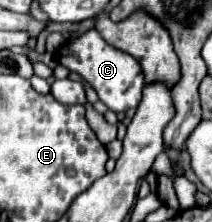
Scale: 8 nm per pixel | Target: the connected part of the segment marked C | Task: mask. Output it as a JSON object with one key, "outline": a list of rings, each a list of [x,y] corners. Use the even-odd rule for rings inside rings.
{"outline":[[[88,30],[78,38],[66,40],[54,54],[54,58],[66,66],[68,70],[80,74],[100,96],[100,100],[114,112],[126,112],[130,108],[136,108],[142,98],[142,86],[144,86],[144,74],[142,68],[130,54],[122,50],[114,50],[100,34],[98,30]]]}

